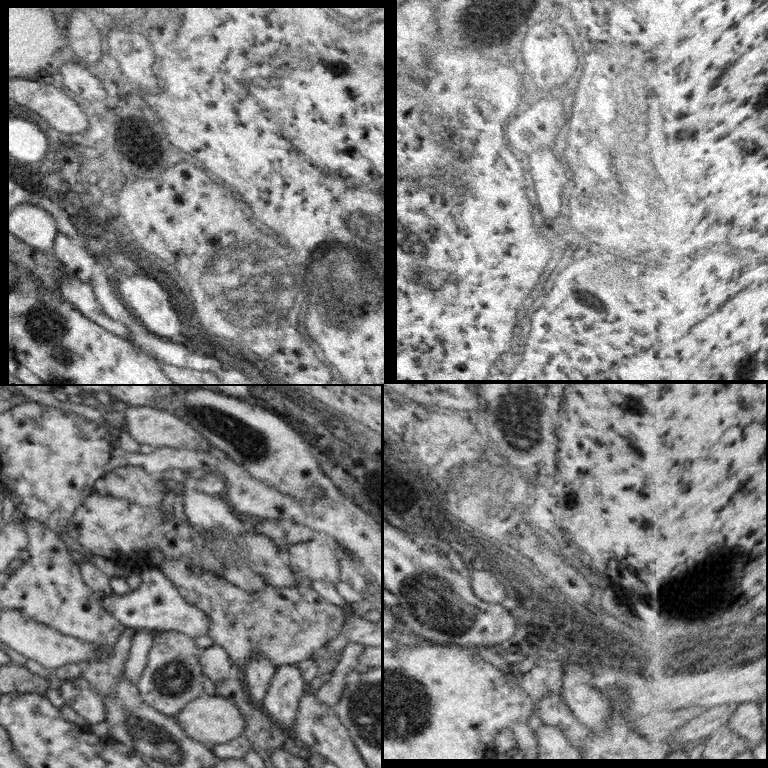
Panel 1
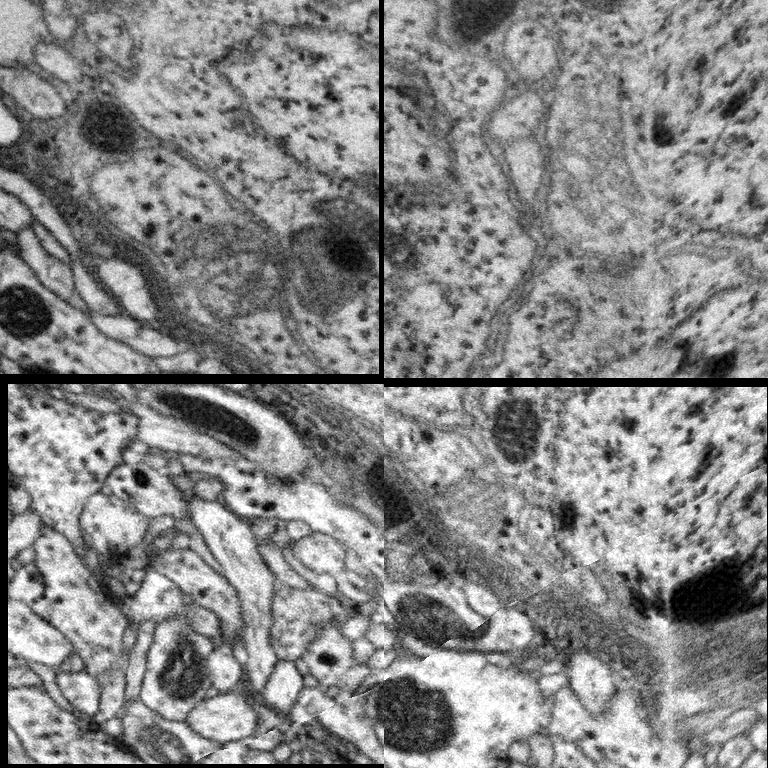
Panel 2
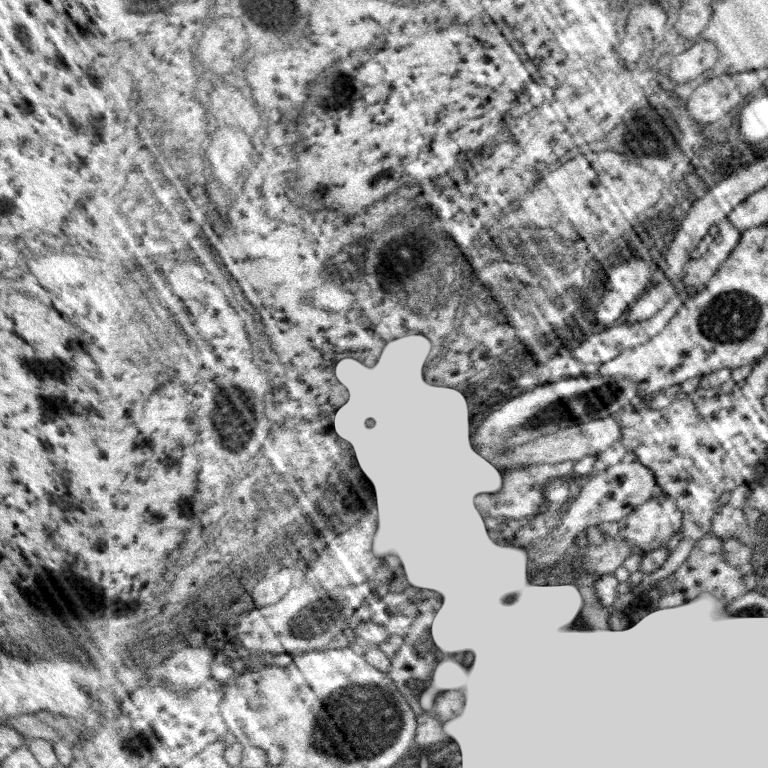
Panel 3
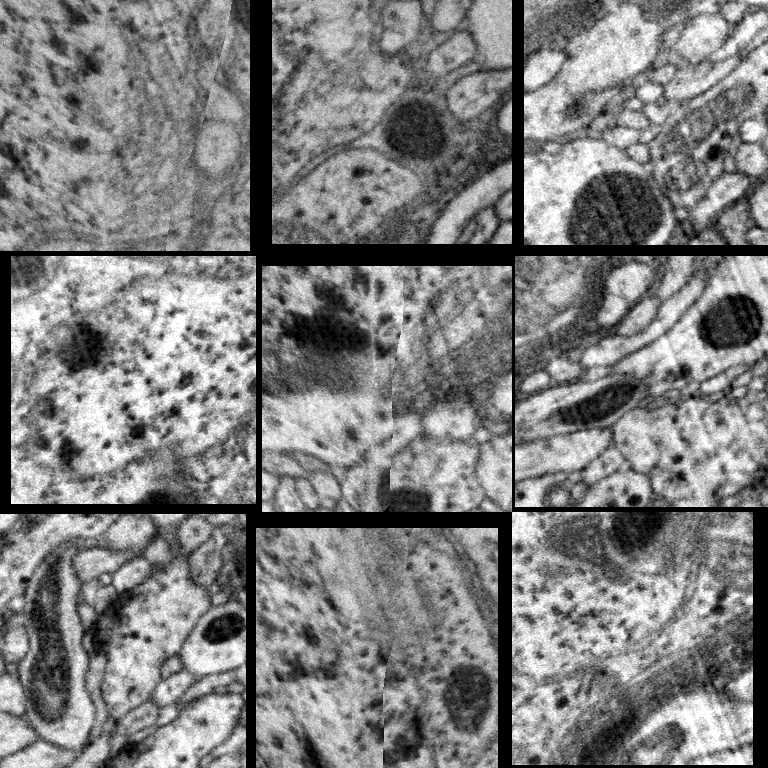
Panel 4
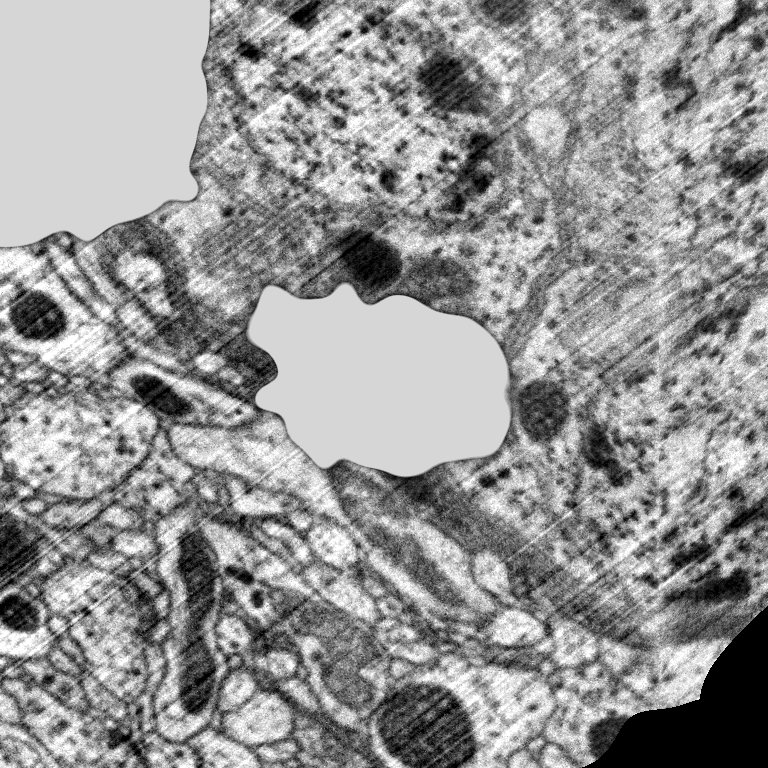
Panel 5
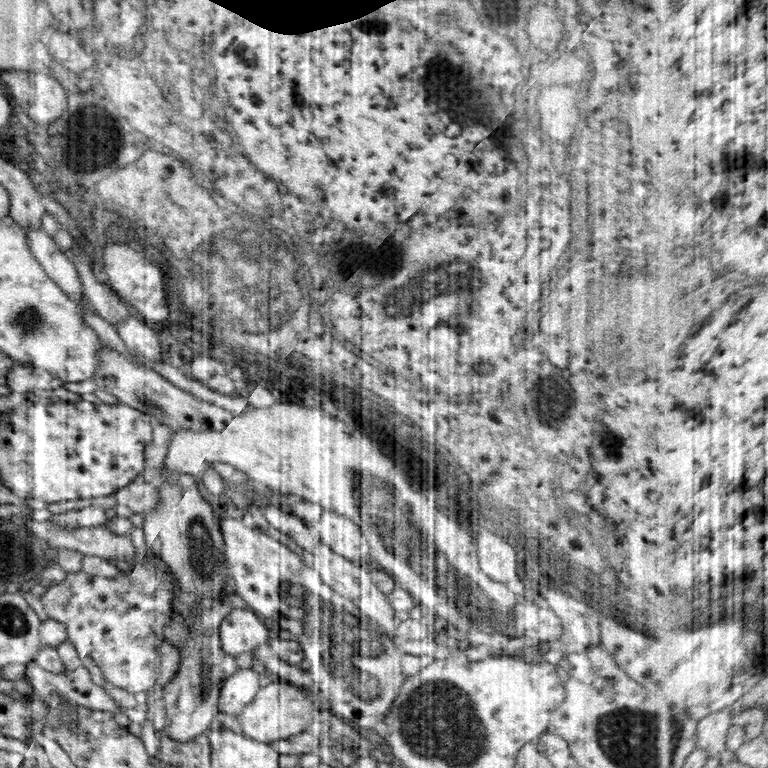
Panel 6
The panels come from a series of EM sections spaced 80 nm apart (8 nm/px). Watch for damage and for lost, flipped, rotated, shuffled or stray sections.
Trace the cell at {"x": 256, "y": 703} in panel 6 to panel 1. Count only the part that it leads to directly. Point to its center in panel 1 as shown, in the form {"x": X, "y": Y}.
{"x": 212, "y": 720}

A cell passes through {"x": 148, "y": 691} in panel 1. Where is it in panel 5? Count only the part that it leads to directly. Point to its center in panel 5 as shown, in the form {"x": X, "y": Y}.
{"x": 184, "y": 704}

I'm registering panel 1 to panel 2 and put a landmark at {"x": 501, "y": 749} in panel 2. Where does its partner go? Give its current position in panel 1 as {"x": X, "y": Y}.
{"x": 489, "y": 742}

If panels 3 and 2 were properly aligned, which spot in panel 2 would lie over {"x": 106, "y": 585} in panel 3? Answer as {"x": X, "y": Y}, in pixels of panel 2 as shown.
{"x": 670, "y": 582}

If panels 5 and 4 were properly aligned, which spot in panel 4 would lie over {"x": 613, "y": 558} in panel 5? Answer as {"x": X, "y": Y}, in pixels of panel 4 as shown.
{"x": 413, "y": 323}

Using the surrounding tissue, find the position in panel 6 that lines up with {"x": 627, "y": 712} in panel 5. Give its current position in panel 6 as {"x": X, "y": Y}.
{"x": 633, "y": 704}

